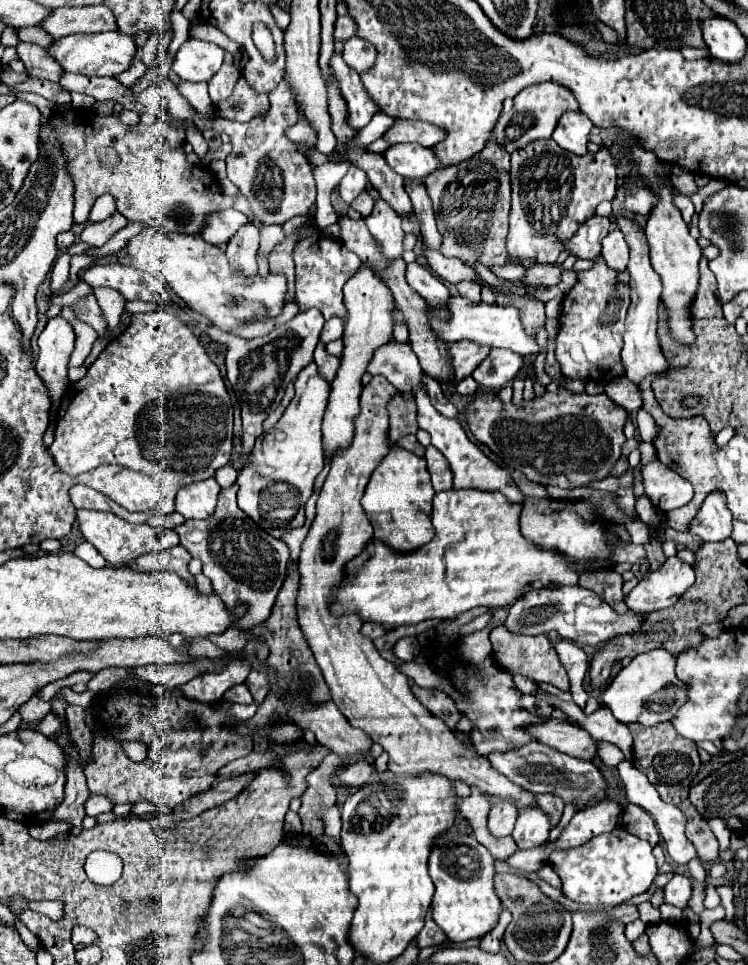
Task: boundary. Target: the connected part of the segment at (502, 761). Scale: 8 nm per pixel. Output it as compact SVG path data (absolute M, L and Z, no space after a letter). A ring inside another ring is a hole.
M542 743L522 745L522 749L512 749L510 753L490 753L490 765L514 781L518 787L530 793L556 793L564 799L564 803L576 803L578 809L584 809L592 797L604 797L606 781L600 771L592 765L592 761L582 761L570 755L564 755L556 749L550 749Z

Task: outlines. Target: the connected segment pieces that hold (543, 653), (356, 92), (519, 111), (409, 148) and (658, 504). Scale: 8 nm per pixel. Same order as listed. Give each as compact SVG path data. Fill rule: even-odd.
M498 625L490 631L490 641L492 641L492 659L504 667L506 671L520 673L532 681L546 681L562 691L570 689L570 681L568 675L562 667L562 663L558 661L558 653L554 649L554 645L548 641L546 635L536 635L536 637L526 637L526 635L512 635L506 631L504 625Z
M336 55L330 57L330 77L334 77L338 81L338 87L340 87L340 93L342 97L346 99L346 125L350 125L350 129L362 129L370 123L372 115L378 111L378 105L374 101L370 101L362 81L360 81L360 75L356 71L352 71L342 55Z
M552 81L526 87L514 97L512 111L510 113L500 113L500 117L498 117L496 125L494 125L492 135L498 141L498 145L502 145L508 153L512 153L516 149L526 147L530 141L550 139L552 133L554 133L554 127L556 127L556 123L560 119L560 115L564 111L568 111L568 109L576 111L578 103L576 103L574 95L566 87L562 87L558 83L552 83Z
M416 143L390 145L382 157L402 177L426 177L438 167L434 151Z
M658 459L642 469L642 477L646 495L650 497L652 505L662 513L684 507L694 497L692 485L684 477L674 473L668 465L662 465L662 461Z

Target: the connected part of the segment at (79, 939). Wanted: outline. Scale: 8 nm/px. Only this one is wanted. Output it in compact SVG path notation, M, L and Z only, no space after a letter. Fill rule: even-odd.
M74 927L72 929L72 943L74 945L96 947L98 945L98 935L92 929L86 929L86 927Z

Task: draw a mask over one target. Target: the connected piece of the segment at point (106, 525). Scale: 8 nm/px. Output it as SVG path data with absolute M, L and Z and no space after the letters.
M78 509L76 511L76 519L80 525L80 531L84 535L84 539L88 543L92 543L100 555L108 561L108 565L112 567L122 567L128 565L132 559L150 553L150 551L164 551L170 549L174 545L178 545L178 533L174 533L174 529L160 529L154 527L150 523L144 525L132 525L124 519L118 519L118 515L114 513L104 513L104 511L90 511L90 509Z

